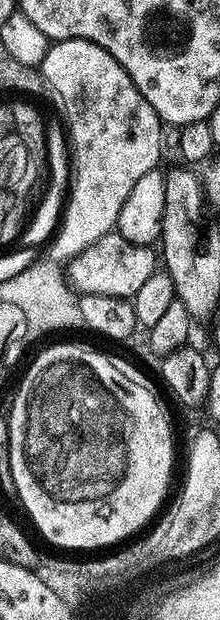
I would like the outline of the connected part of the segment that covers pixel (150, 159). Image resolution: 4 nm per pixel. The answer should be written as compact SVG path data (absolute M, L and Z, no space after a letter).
M60 40L51 43L47 53L44 54L40 71L45 87L49 91L51 88L55 98L58 99L58 108L62 111L60 120L68 137L69 161L72 165L65 209L49 245L51 258L56 263L65 265L77 258L84 250L88 250L100 238L115 231L120 206L124 206L132 186L136 186L136 182L144 174L148 174L148 170L159 167L164 122L156 114L156 110L152 110L148 98L144 98L144 94L136 90L124 66L120 66L120 62L116 62L116 58L108 54L108 50L92 42Z

